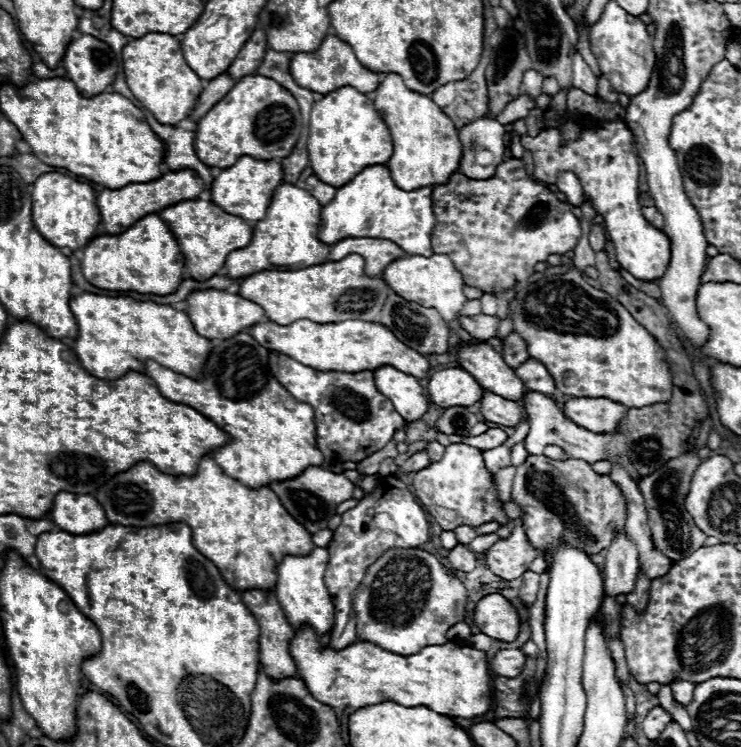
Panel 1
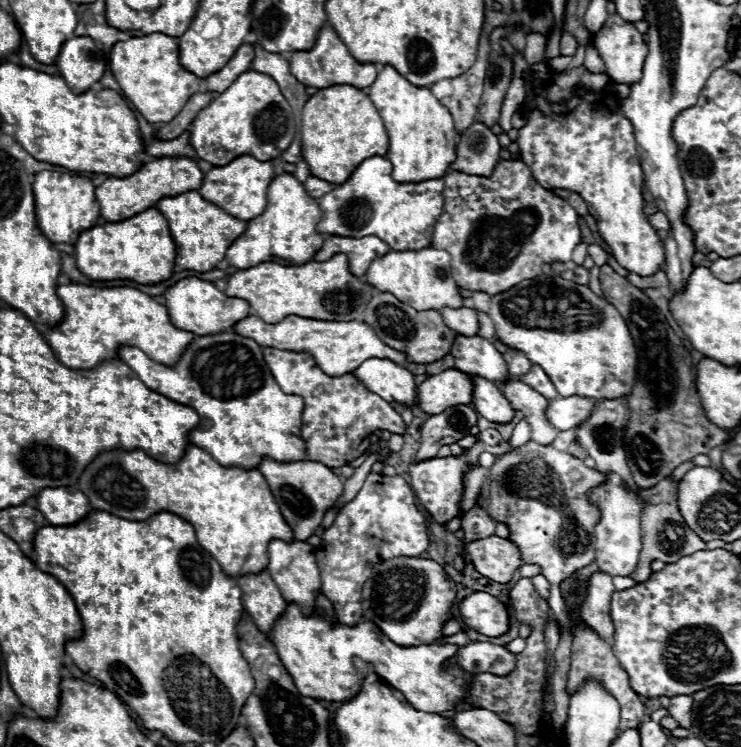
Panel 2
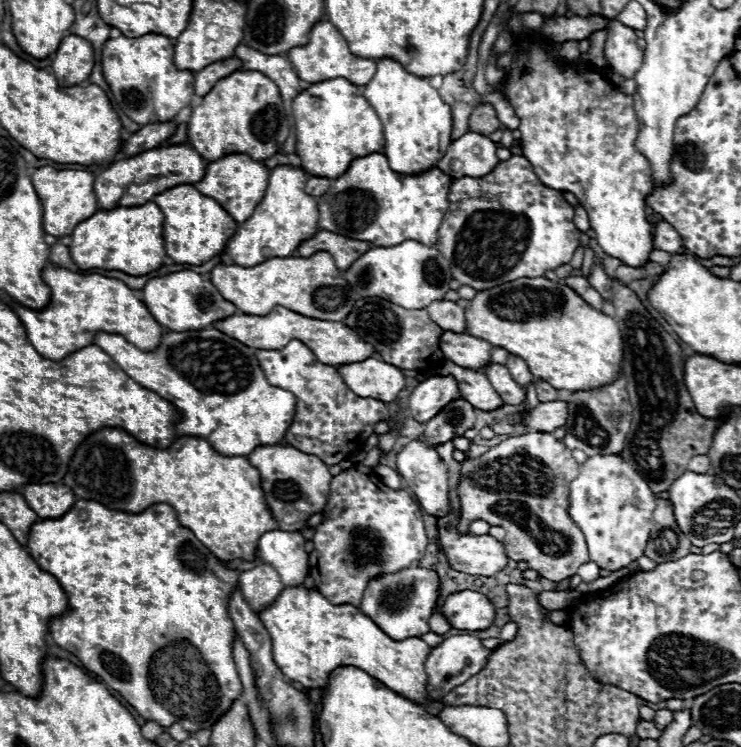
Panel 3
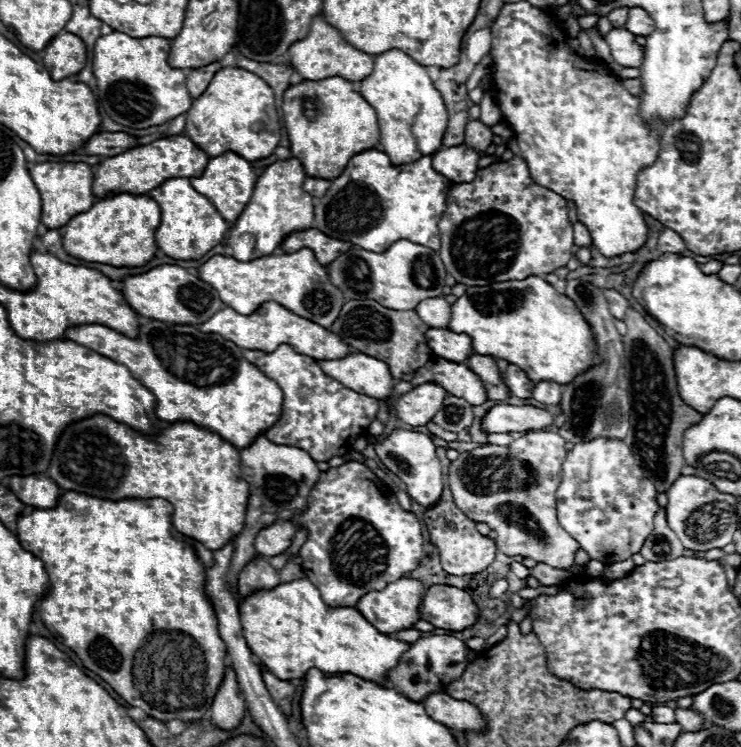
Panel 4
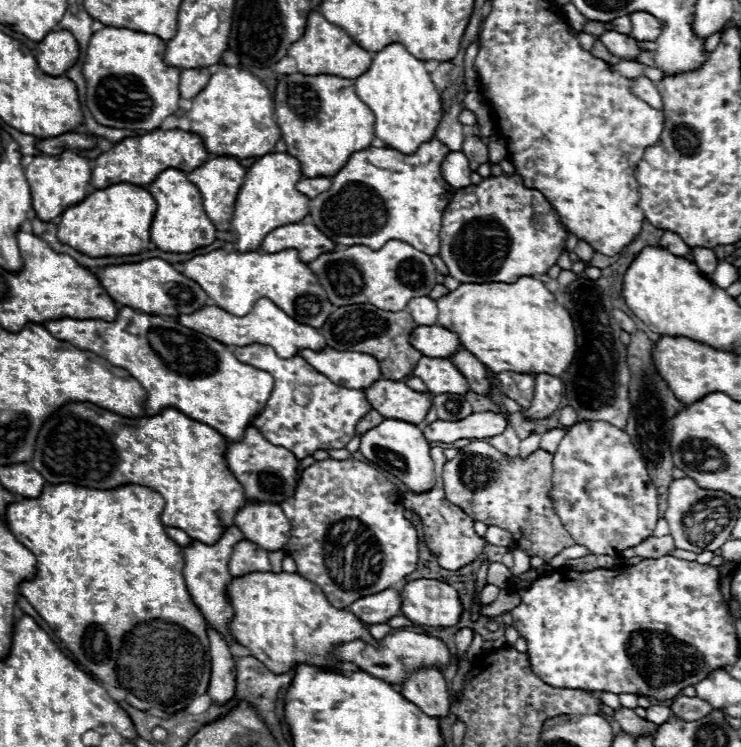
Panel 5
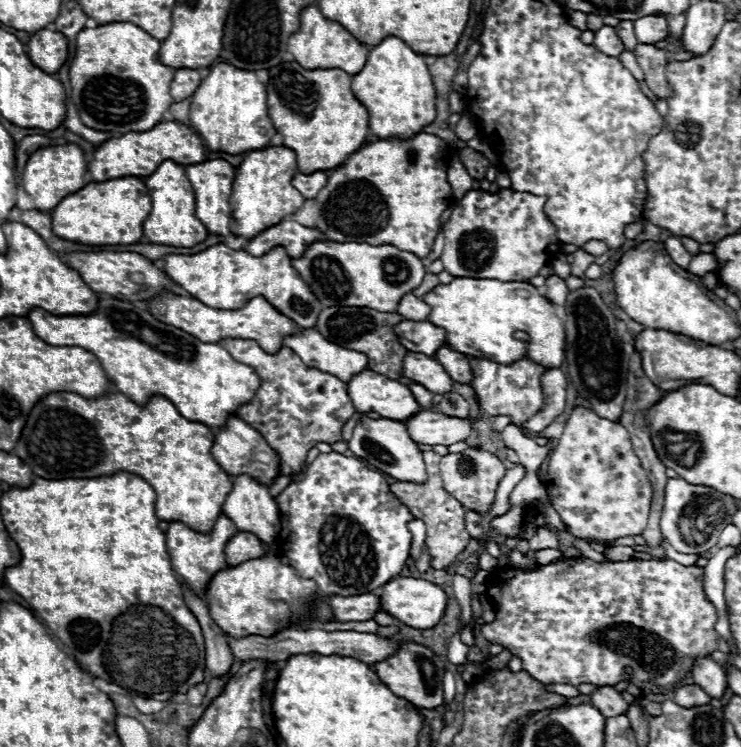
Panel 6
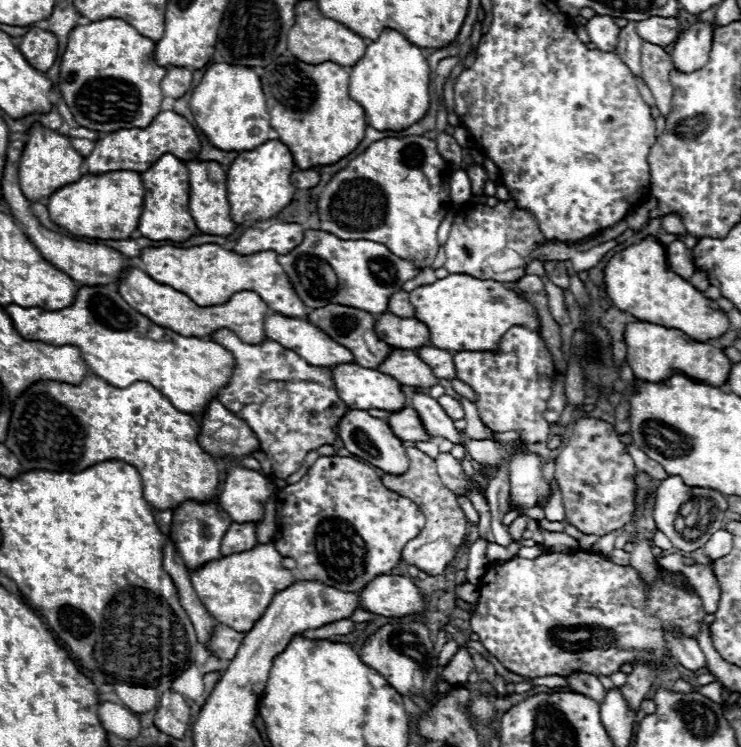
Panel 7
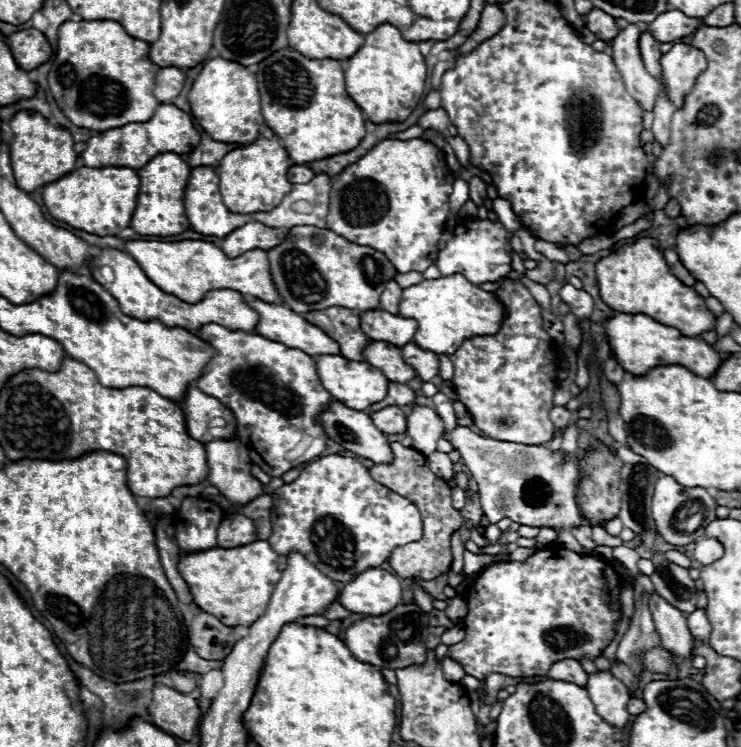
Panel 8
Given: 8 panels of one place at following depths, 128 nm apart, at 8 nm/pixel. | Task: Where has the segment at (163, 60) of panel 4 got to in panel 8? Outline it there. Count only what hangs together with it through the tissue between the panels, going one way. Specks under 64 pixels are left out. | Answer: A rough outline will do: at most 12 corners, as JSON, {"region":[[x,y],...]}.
{"region":[[112,20],[64,22],[48,84],[88,130],[148,122],[158,66]]}

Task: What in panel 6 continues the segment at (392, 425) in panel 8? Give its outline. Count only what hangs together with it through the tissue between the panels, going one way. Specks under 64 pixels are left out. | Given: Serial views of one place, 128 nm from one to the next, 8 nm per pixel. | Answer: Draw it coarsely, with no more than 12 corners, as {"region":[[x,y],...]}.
{"region":[[434,410],[406,422],[414,442],[450,446],[472,434],[468,418]]}

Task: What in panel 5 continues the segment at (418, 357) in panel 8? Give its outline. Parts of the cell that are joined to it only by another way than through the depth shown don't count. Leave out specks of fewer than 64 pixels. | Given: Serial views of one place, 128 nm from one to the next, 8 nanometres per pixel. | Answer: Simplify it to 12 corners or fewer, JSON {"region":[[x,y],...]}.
{"region":[[468,350],[452,364],[466,376],[470,390],[490,396],[488,368]]}

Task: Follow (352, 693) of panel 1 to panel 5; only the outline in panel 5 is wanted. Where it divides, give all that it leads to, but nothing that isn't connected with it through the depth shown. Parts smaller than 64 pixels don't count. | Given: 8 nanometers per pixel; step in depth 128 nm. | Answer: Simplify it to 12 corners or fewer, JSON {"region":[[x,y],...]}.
{"region":[[298,574],[230,582],[232,636],[274,674],[340,668],[362,620]]}

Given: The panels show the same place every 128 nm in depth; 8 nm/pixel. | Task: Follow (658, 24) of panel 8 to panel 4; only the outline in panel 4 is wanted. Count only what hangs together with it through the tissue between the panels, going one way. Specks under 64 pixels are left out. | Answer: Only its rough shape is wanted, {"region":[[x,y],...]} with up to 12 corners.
{"region":[[630,8],[626,30],[648,36],[654,20],[642,8]]}

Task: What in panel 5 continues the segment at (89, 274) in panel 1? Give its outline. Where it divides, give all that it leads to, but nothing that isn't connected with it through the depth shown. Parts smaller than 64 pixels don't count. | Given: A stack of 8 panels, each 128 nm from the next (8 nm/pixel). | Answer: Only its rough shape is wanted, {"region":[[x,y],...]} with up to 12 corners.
{"region":[[134,184],[92,192],[58,222],[58,240],[90,256],[150,244],[152,194]]}

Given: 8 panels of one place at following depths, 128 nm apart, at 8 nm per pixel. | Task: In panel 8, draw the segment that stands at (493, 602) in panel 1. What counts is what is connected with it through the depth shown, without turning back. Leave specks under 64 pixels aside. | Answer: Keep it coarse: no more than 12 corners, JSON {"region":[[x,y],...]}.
{"region":[[380,568],[340,586],[340,604],[380,616],[402,604],[402,586]]}

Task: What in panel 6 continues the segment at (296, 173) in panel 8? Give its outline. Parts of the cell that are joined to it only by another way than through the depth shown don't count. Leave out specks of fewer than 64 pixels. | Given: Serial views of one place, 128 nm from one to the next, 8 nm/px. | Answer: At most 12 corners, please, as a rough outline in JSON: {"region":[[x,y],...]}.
{"region":[[326,172],[296,174],[292,186],[314,198],[328,182]]}

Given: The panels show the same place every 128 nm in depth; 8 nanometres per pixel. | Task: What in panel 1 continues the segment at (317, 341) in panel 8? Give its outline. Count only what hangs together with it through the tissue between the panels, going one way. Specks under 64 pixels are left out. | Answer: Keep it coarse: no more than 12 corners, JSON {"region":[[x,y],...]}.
{"region":[[392,366],[374,370],[378,390],[406,420],[428,412],[418,378]]}

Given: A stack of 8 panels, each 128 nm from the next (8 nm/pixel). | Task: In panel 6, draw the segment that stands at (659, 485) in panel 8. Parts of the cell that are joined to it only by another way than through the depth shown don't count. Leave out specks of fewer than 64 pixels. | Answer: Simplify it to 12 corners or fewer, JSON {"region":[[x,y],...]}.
{"region":[[684,478],[666,484],[660,530],[684,554],[702,552],[686,544],[678,520],[682,506],[700,494],[724,494],[688,484]]}

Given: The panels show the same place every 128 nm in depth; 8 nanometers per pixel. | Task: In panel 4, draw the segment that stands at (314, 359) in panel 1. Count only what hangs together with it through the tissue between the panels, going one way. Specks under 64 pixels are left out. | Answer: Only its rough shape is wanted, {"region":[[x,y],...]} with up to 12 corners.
{"region":[[276,302],[198,326],[246,350],[290,344],[316,360],[352,354],[338,334]]}

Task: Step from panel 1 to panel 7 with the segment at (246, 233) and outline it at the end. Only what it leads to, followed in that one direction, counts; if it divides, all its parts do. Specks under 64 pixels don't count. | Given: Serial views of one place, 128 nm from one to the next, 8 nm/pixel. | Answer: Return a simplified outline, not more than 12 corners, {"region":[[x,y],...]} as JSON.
{"region":[[166,154],[142,174],[148,240],[200,234],[186,164]]}

